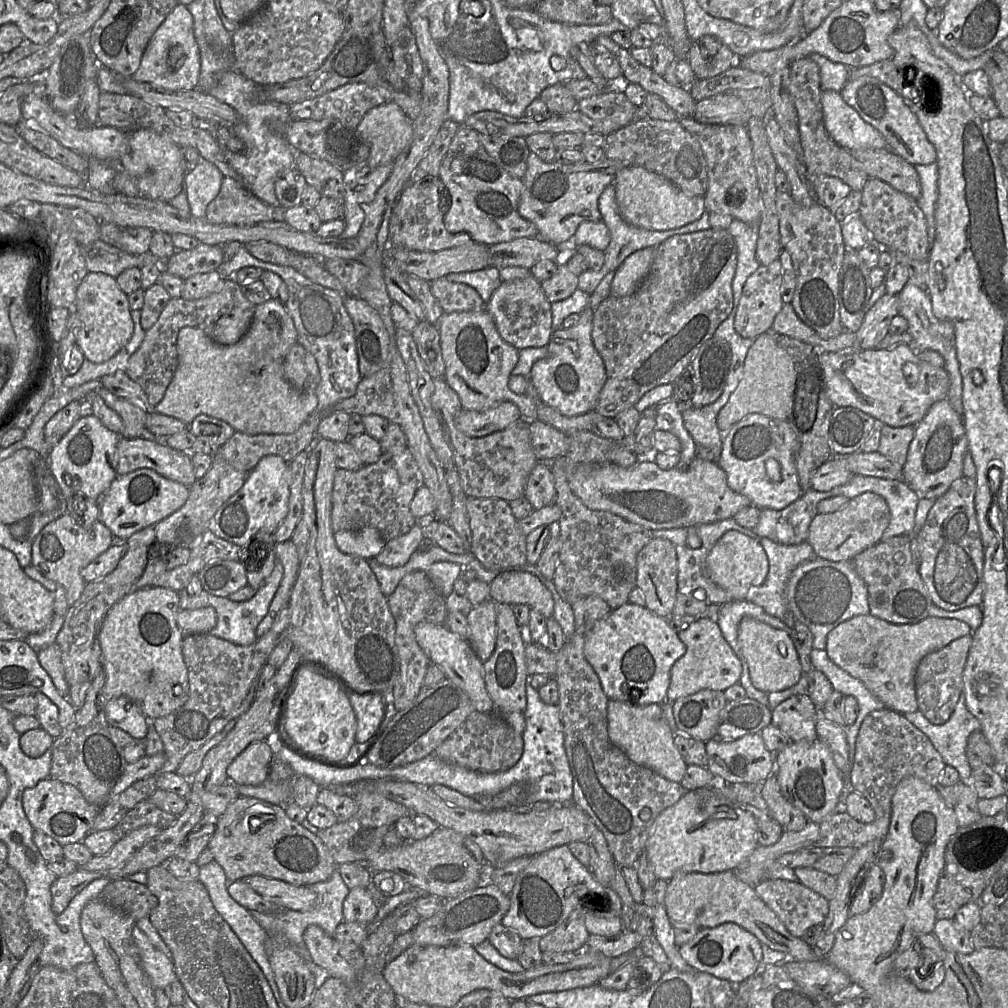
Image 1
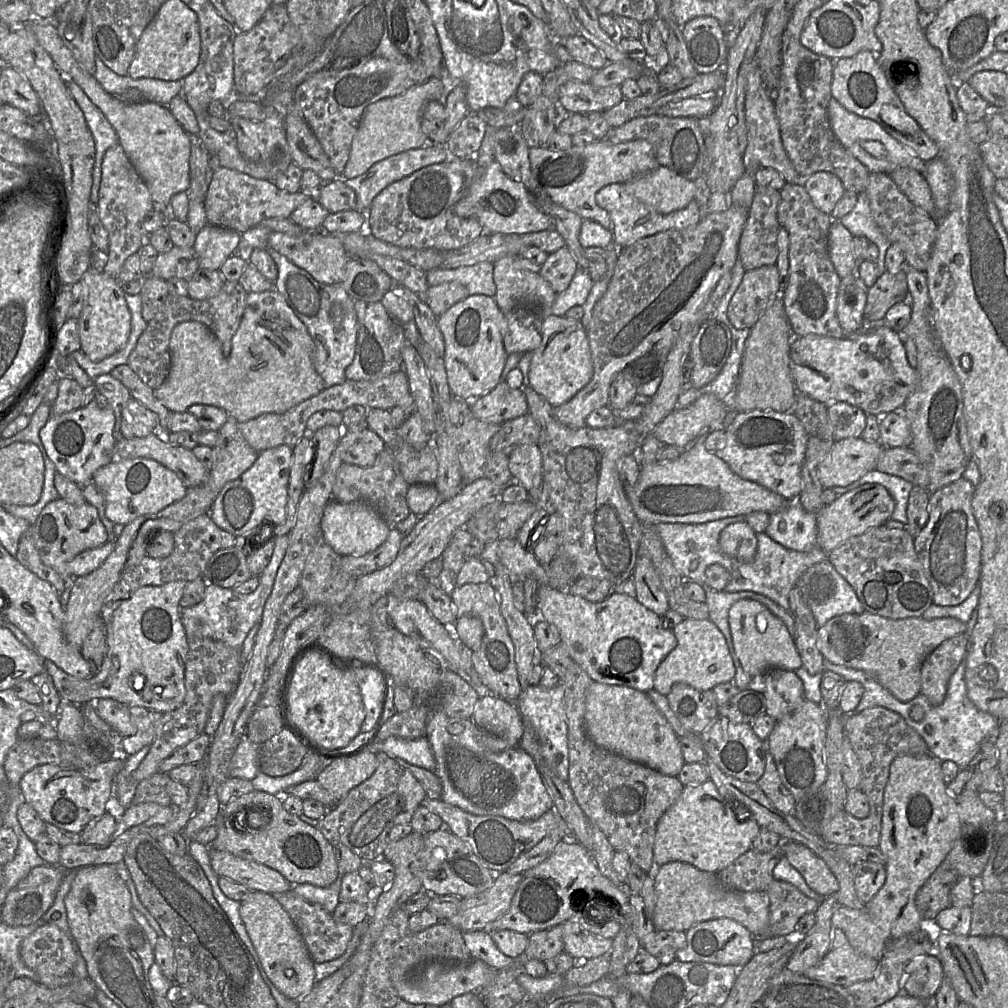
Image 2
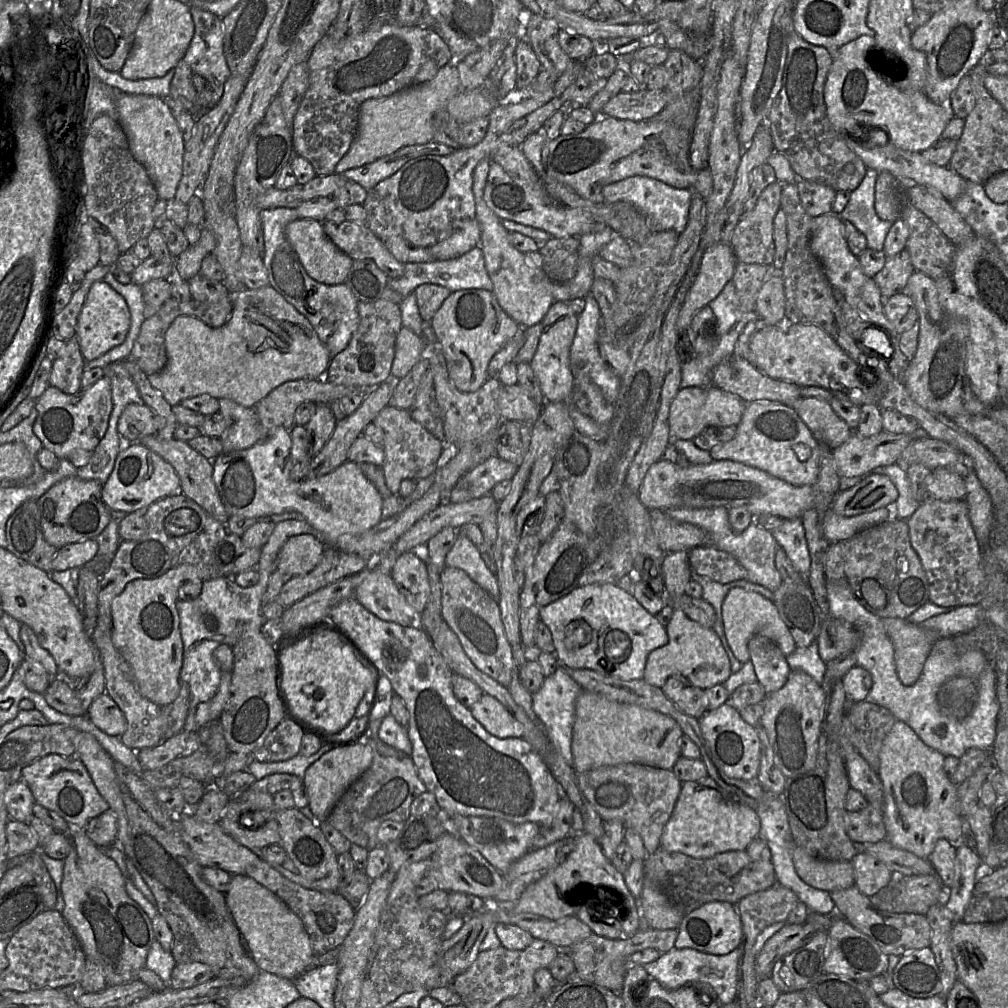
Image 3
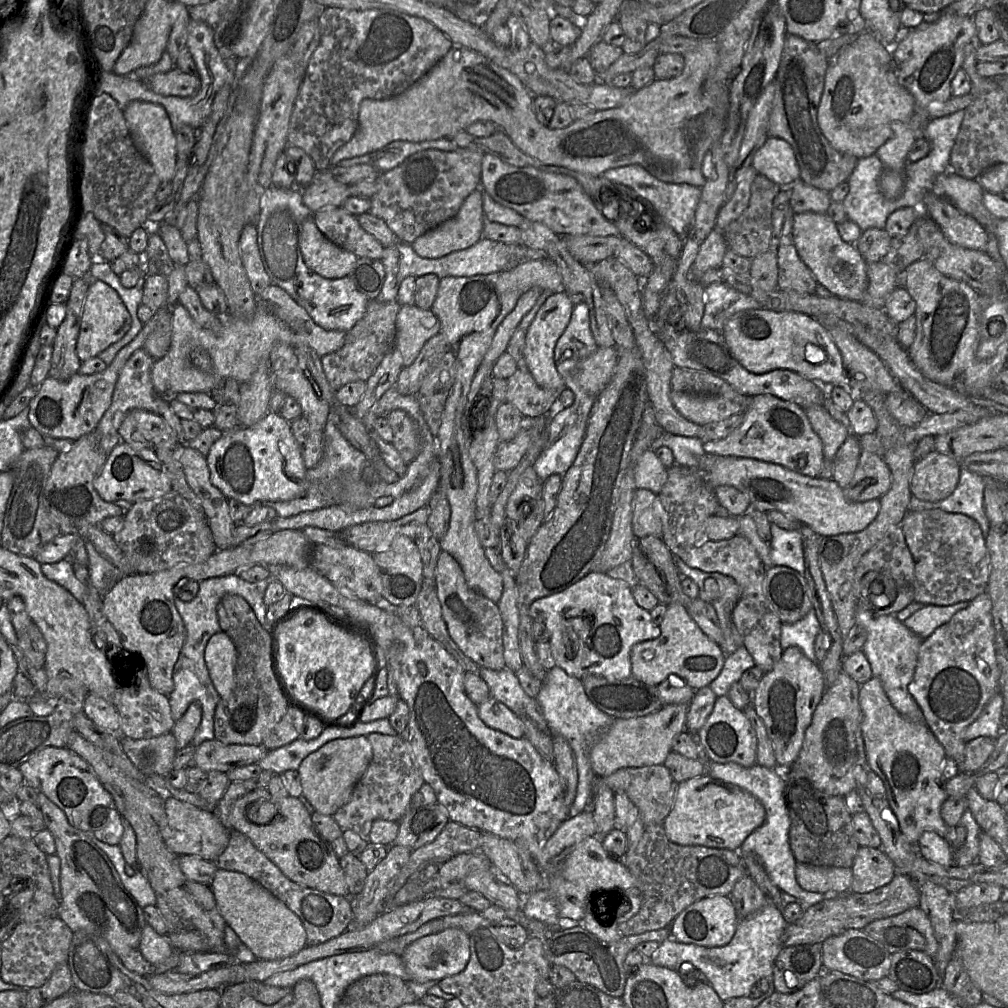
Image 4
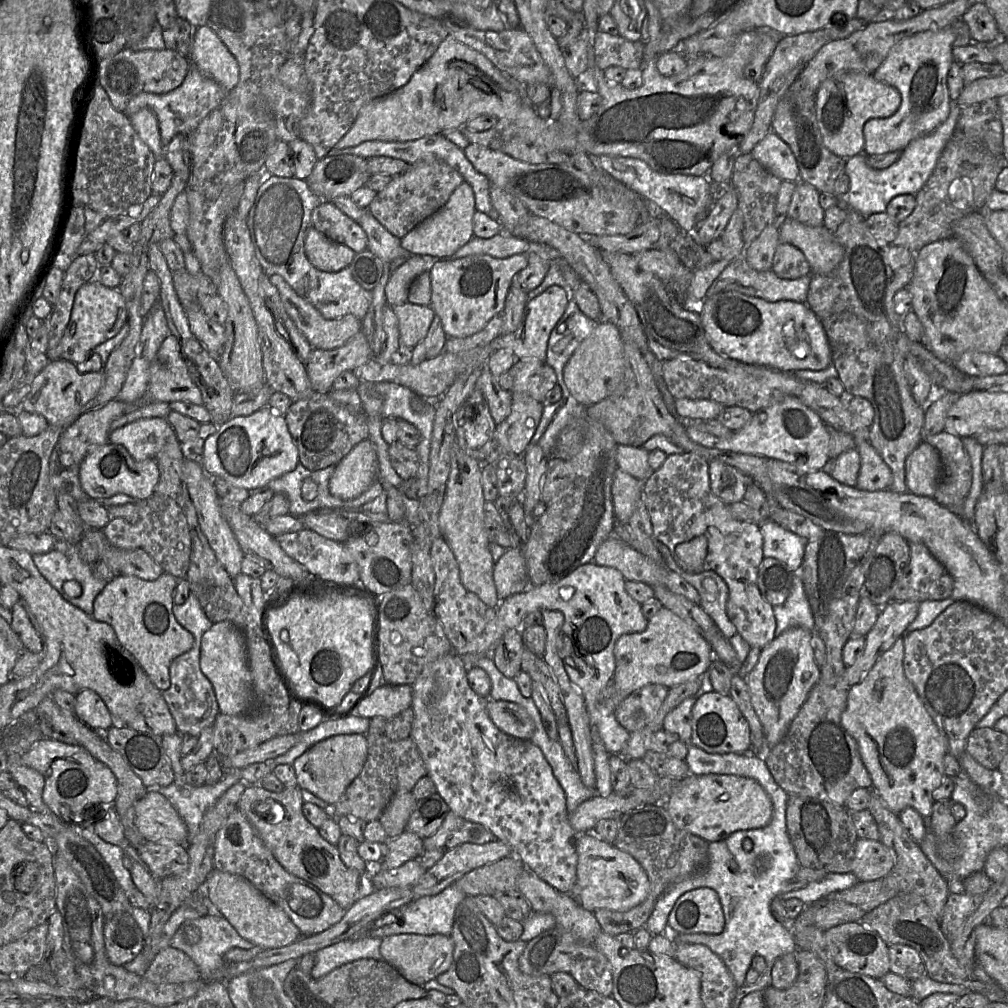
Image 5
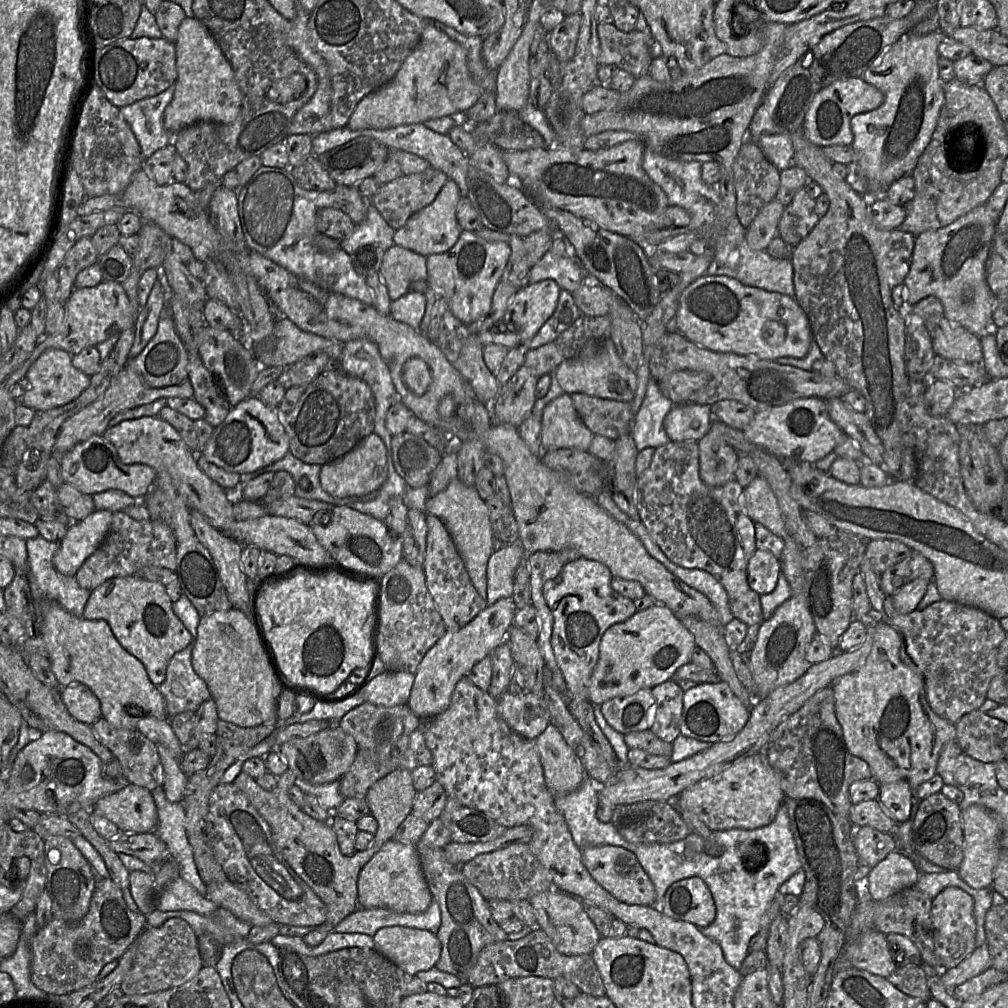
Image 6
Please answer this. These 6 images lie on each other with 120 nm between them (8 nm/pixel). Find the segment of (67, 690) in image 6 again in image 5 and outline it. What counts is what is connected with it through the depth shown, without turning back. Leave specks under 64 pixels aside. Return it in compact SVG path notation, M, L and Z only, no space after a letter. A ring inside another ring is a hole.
M84 689L75 695L75 715L87 726L100 732L105 732L114 725L107 705L91 689Z

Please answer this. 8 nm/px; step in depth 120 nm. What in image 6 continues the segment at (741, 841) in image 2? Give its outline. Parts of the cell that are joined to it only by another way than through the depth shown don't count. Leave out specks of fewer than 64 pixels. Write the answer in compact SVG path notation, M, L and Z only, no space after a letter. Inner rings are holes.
M760 754L744 758L742 761L707 779L703 779L687 789L676 798L679 809L696 814L711 831L728 829L756 829L770 824L786 796L780 780L774 770L767 765Z

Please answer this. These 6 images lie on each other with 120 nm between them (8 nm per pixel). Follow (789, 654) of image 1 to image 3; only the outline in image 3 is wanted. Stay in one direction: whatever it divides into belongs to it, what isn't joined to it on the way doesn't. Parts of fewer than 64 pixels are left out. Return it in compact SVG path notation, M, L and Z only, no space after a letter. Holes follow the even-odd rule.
M737 587L730 589L723 601L722 615L728 644L741 663L750 660L748 643L755 634L766 636L774 641L785 656L793 653L797 647L777 607L772 601L759 593Z

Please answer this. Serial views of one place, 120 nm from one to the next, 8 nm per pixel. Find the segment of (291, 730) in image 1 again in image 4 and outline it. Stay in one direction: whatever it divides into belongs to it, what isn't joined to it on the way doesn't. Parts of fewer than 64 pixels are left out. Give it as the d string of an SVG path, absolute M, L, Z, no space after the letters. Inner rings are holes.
M301 610L280 625L276 637L280 677L294 702L329 722L338 722L352 705L354 707L362 686L372 675L373 659L367 642L337 628L323 616L310 610Z

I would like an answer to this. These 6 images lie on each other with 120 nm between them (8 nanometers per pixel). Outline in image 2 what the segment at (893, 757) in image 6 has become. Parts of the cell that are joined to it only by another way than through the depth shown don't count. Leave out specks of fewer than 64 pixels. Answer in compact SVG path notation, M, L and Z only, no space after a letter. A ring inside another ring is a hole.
M933 755L896 757L889 770L884 790L882 829L879 848L885 858L886 880L876 895L861 909L851 909L839 905L832 916L833 928L841 929L851 946L860 954L880 961L889 940L909 934L927 931L928 921L919 914L915 896L920 887L945 860L954 842L962 833L962 822L958 814L957 798L947 791L943 780L941 763Z

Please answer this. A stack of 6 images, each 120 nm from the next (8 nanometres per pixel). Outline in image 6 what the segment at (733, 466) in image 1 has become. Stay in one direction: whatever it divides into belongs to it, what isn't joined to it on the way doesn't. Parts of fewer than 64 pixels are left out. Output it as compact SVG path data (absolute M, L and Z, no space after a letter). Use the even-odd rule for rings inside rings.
M797 398L780 406L756 411L743 430L746 438L780 459L795 459L814 464L834 450L843 431L831 420L826 400ZM697 403L675 404L663 421L671 441L695 441L703 438L710 428L710 406Z

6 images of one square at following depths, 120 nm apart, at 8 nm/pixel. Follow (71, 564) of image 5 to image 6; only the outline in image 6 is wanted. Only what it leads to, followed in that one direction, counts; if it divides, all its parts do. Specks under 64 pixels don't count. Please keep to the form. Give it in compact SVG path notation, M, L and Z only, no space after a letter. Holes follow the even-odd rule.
M42 536L26 540L27 548L27 577L31 589L31 595L35 608L35 620L33 628L40 632L43 621L44 605L56 603L71 614L82 617L85 605L91 594L90 590L82 588L75 576L67 576L59 573L53 565L53 557L59 549L58 542L51 542Z

